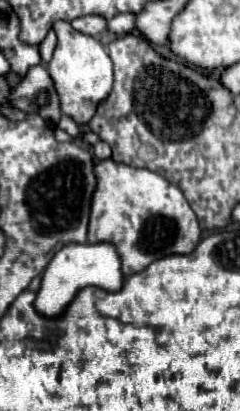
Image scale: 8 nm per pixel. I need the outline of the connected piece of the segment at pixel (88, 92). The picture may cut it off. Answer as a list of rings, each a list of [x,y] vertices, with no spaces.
[[[62,20],[54,22],[54,30],[58,34],[58,44],[52,60],[48,62],[48,74],[58,92],[62,114],[66,114],[58,122],[58,128],[66,130],[72,138],[76,138],[80,134],[78,124],[90,122],[100,102],[106,100],[112,90],[112,62],[110,62],[110,56],[106,54],[106,48],[94,36],[84,36],[76,32],[68,22],[62,22]]]

